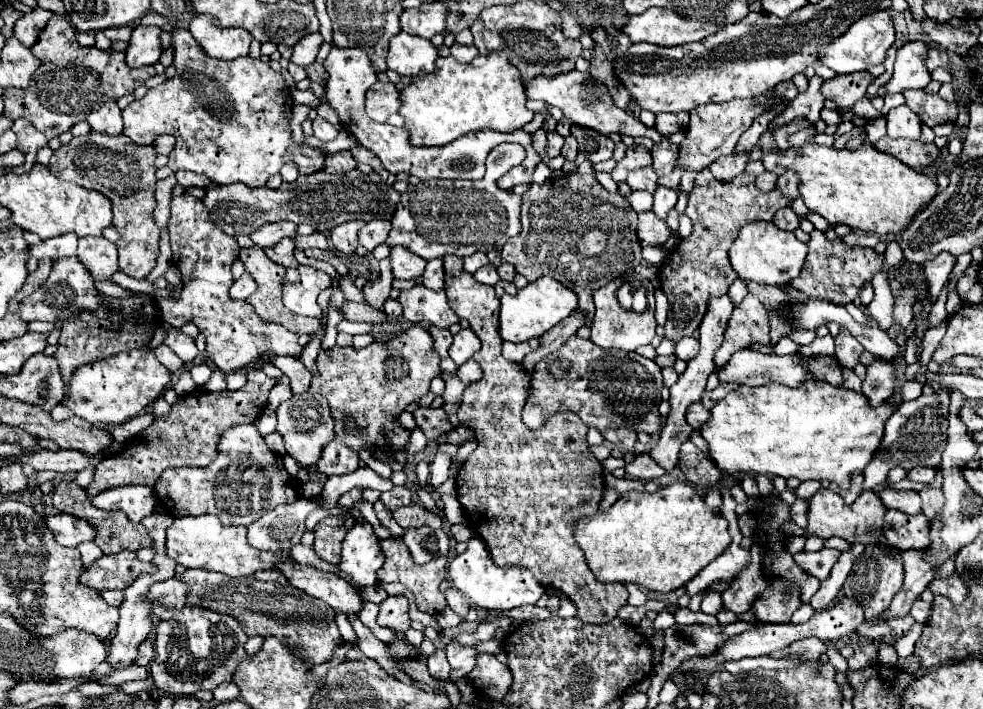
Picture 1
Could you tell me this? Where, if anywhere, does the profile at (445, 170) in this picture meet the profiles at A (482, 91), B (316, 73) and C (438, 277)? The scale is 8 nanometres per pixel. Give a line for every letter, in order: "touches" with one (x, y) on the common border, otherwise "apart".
A: touches (458, 136)
B: touches (326, 73)
C: apart

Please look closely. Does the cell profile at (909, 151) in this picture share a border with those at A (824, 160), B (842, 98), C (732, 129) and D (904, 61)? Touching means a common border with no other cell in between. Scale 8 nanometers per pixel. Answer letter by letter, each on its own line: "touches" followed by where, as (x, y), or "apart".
A: touches (895, 157)
B: apart
C: apart
D: apart

